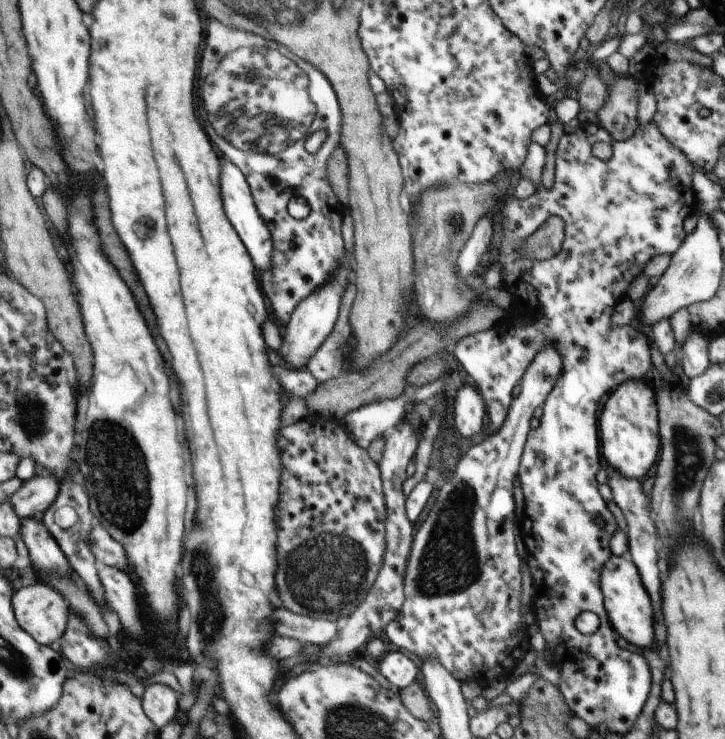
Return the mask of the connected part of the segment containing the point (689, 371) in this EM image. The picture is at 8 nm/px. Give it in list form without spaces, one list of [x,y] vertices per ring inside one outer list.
[[[692,328],[681,344],[681,368],[689,380],[699,376],[709,365],[707,345],[709,340]]]

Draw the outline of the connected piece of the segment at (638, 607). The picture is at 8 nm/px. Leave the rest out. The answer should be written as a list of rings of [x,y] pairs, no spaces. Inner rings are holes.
[[[610,556],[599,577],[599,588],[603,594],[603,603],[610,622],[621,638],[633,646],[651,646],[653,644],[653,628],[651,628],[651,606],[646,588],[641,582],[637,567],[628,556]]]

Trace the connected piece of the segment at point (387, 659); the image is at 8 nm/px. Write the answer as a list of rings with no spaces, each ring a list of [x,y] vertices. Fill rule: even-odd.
[[[391,650],[381,656],[374,663],[376,670],[382,674],[389,682],[391,687],[406,688],[413,682],[417,668],[415,664],[398,650]]]

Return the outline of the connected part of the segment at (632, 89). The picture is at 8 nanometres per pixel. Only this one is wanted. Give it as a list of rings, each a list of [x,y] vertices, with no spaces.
[[[603,60],[592,62],[592,73],[605,82],[607,96],[596,112],[598,124],[616,141],[629,138],[636,128],[636,80],[615,75]]]

